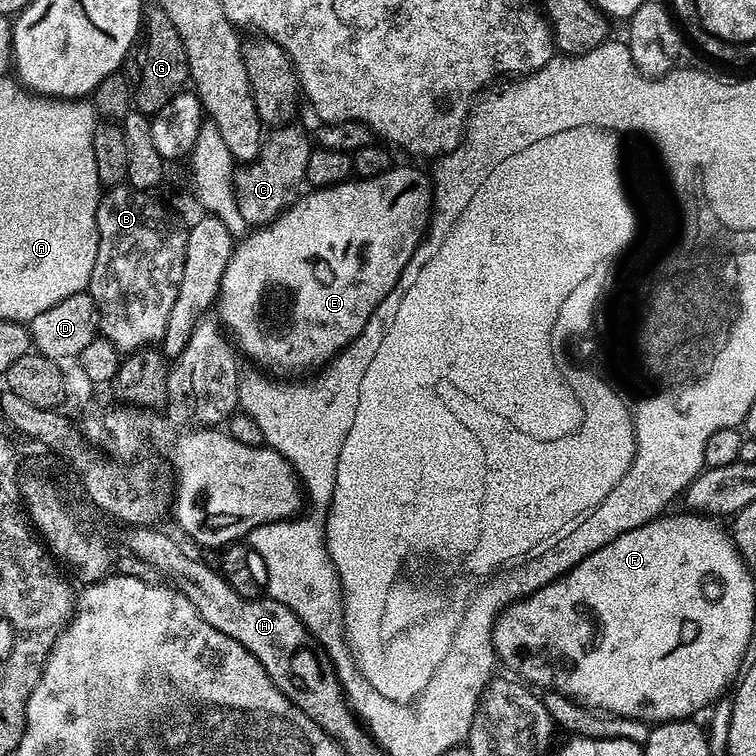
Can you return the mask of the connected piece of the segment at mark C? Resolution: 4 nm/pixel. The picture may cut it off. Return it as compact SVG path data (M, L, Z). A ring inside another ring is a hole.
M295 126L277 127L275 131L267 137L264 147L261 149L260 157L252 161L251 164L241 167L235 173L235 189L238 206L241 208L242 215L249 226L267 226L272 221L277 220L290 205L296 203L302 195L300 186L305 183L307 178L307 160L313 152L313 145L308 145L310 136Z

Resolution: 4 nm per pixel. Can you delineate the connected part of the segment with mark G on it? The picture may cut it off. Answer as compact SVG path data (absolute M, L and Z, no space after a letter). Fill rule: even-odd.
M155 2L149 3L143 9L140 18L140 33L136 36L136 43L130 53L130 65L133 72L130 72L130 83L132 85L132 103L135 111L145 114L155 114L170 102L189 83L188 63L186 62L186 50L182 46L182 38L178 38L178 30L174 30L174 22Z

